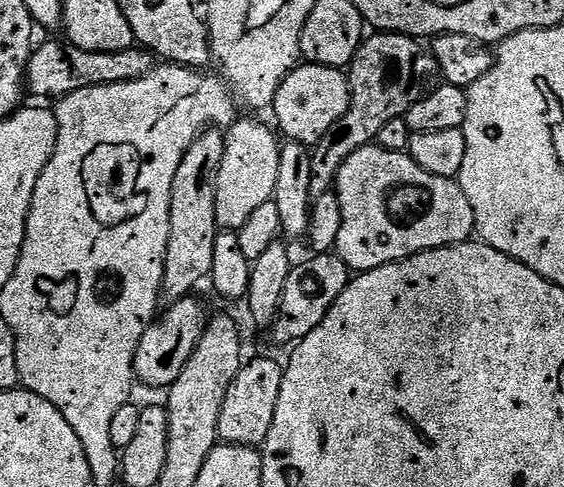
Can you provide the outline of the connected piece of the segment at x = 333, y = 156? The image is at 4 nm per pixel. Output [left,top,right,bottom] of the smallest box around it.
[311,33,441,199]

